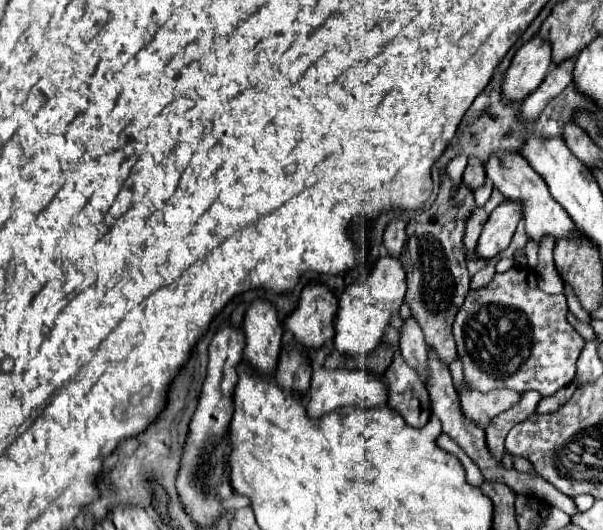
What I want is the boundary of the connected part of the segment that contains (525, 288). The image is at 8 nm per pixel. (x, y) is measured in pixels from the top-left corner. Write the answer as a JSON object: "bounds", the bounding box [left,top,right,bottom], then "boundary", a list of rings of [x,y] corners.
{"bounds":[454,265,584,394],"boundary":[[[514,265],[506,273],[496,273],[492,281],[482,289],[470,289],[464,305],[458,309],[454,319],[454,341],[458,355],[464,363],[464,377],[480,391],[508,387],[518,393],[537,391],[554,394],[566,387],[576,373],[576,361],[584,347],[584,339],[566,321],[568,303],[564,295],[546,295],[538,287],[536,271],[532,267]]]}

